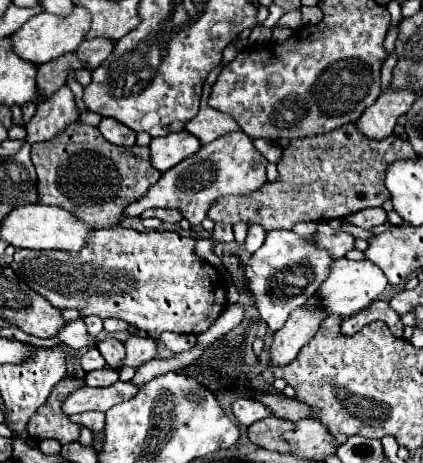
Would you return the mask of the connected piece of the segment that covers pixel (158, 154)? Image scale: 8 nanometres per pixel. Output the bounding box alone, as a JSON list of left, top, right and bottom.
[150,130,200,172]

